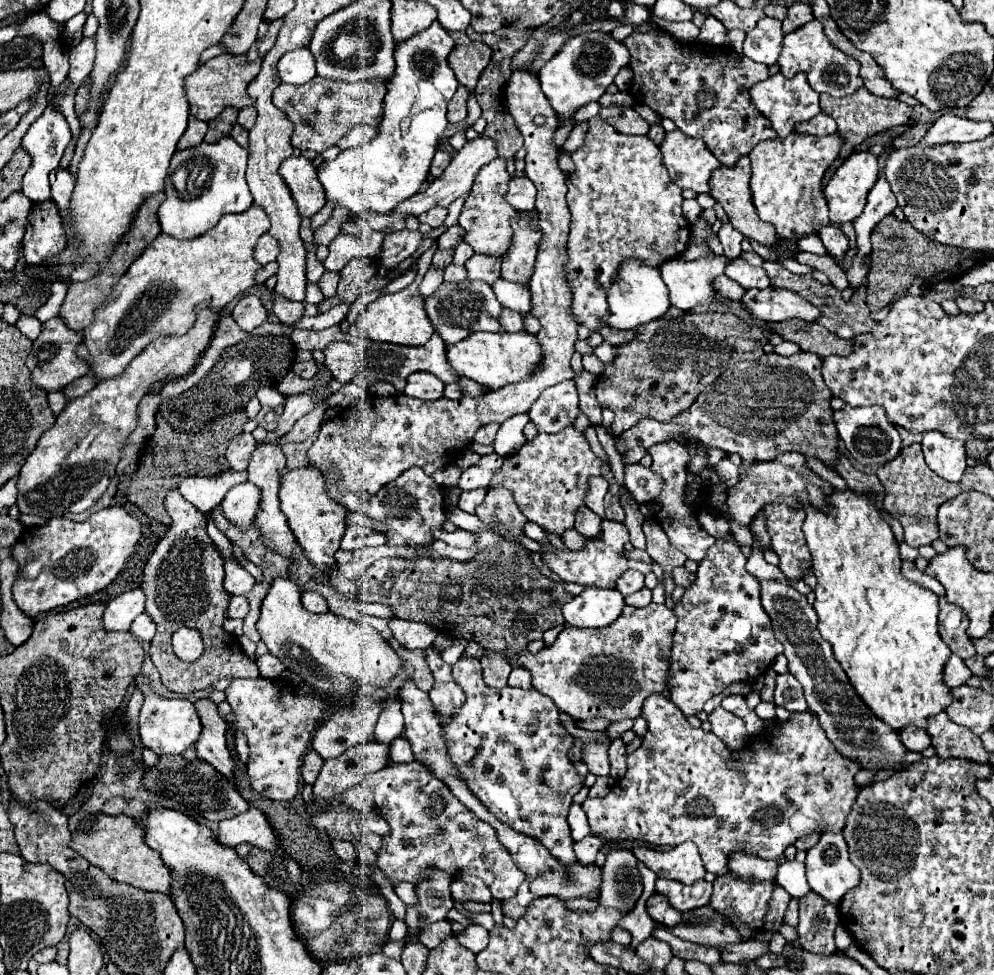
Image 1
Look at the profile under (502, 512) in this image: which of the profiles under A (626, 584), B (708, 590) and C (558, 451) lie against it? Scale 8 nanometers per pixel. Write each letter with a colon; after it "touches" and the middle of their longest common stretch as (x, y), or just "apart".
A: apart
B: apart
C: touches (513, 497)

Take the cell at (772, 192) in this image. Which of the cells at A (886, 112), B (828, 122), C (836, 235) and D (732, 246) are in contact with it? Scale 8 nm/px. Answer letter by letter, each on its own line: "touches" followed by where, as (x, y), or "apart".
A: touches (843, 142)
B: touches (813, 134)
C: touches (823, 226)
D: apart

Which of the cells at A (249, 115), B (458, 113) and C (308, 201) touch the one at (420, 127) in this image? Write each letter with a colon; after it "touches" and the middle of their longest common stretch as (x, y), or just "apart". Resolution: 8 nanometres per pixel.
A: apart
B: touches (448, 103)
C: touches (319, 178)

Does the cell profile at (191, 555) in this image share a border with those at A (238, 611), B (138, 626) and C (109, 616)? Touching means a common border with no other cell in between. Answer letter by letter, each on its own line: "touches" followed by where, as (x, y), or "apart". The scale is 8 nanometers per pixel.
A: touches (227, 607)
B: touches (155, 625)
C: touches (145, 597)

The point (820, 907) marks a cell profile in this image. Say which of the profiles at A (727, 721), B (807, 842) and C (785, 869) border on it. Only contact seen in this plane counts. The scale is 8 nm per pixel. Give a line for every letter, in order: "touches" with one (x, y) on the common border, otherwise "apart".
A: apart
B: apart
C: touches (805, 894)

